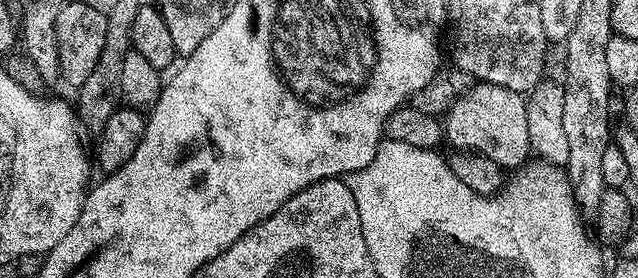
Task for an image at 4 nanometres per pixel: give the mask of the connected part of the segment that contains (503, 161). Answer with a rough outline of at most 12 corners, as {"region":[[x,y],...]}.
{"region":[[479,83],[446,113],[447,143],[501,170],[532,152],[527,99]]}

